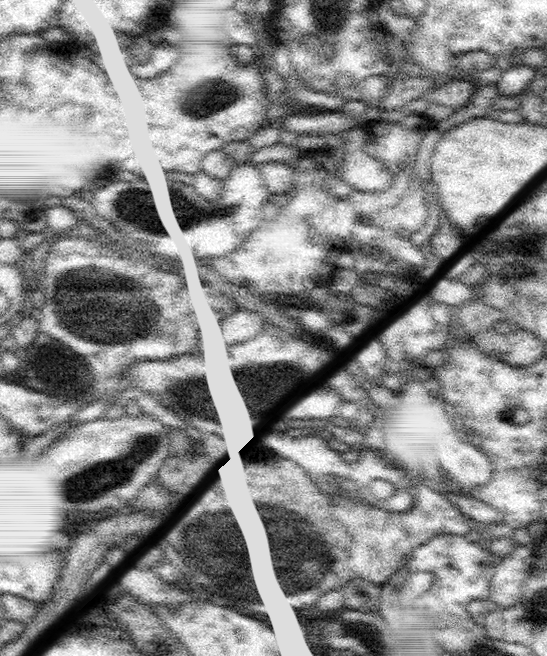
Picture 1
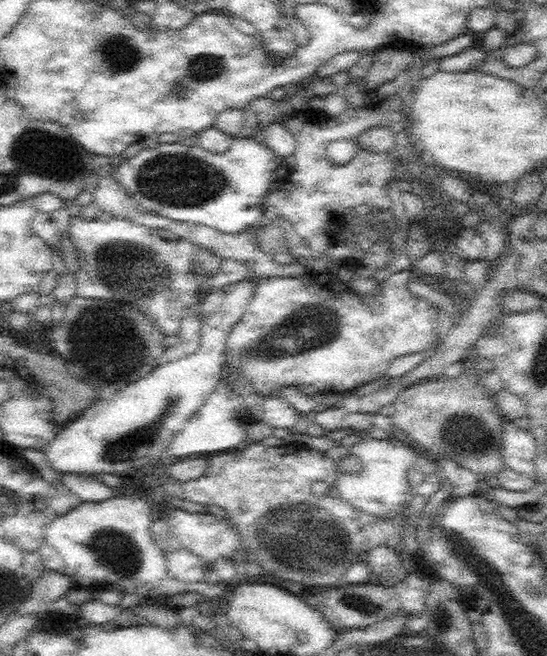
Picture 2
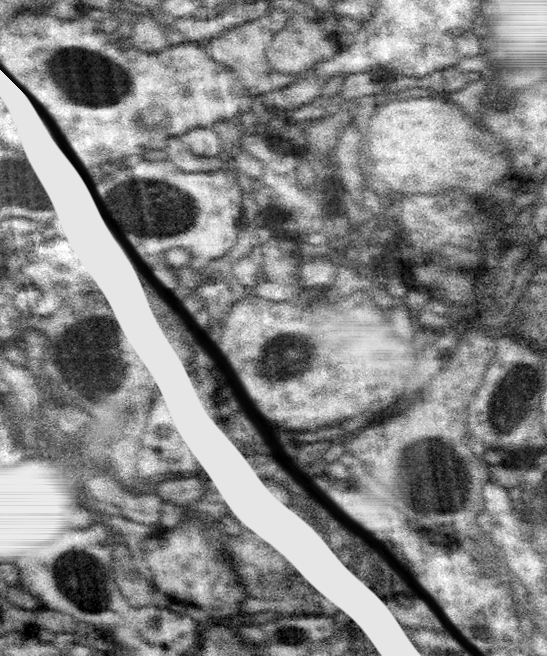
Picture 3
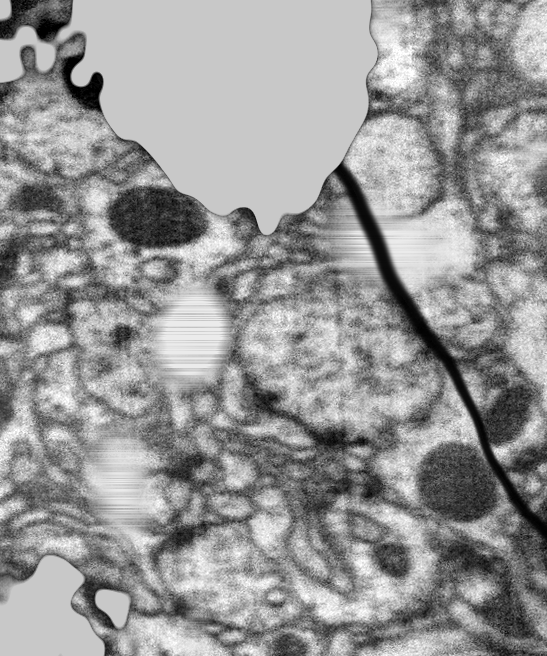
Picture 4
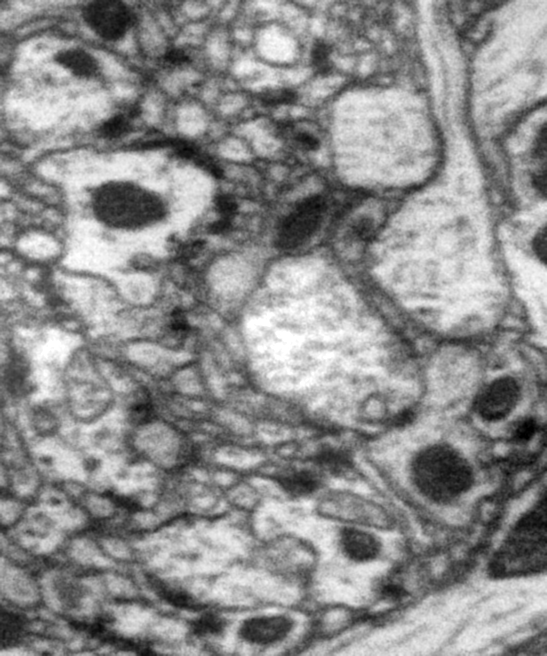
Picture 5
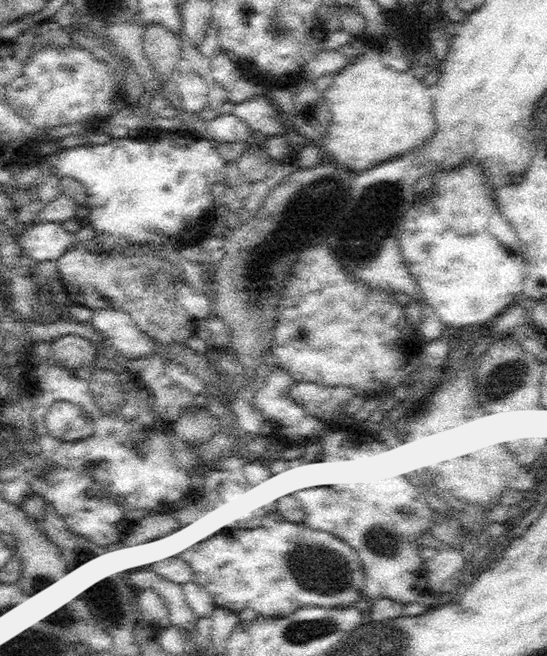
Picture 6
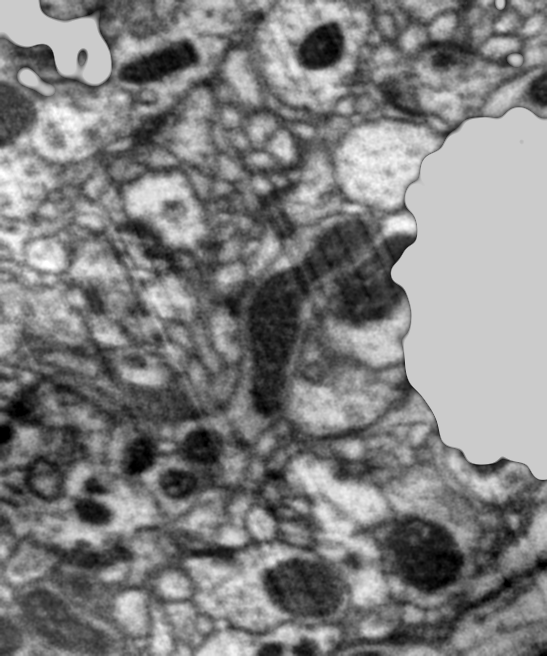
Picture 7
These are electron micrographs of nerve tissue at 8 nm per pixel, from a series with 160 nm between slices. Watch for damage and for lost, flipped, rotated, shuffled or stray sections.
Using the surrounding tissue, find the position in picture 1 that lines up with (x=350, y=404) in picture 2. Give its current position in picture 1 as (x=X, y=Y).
(x=317, y=413)

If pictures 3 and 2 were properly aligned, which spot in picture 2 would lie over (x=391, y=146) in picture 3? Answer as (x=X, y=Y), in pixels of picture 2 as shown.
(x=414, y=113)

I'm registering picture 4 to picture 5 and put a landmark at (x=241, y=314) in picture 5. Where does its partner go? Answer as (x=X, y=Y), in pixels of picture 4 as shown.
(x=258, y=323)

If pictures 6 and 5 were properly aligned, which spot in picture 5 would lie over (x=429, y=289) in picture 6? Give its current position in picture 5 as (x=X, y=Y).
(x=412, y=308)

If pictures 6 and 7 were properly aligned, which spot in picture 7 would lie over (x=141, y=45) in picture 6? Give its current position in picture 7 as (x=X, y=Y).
(x=184, y=78)

